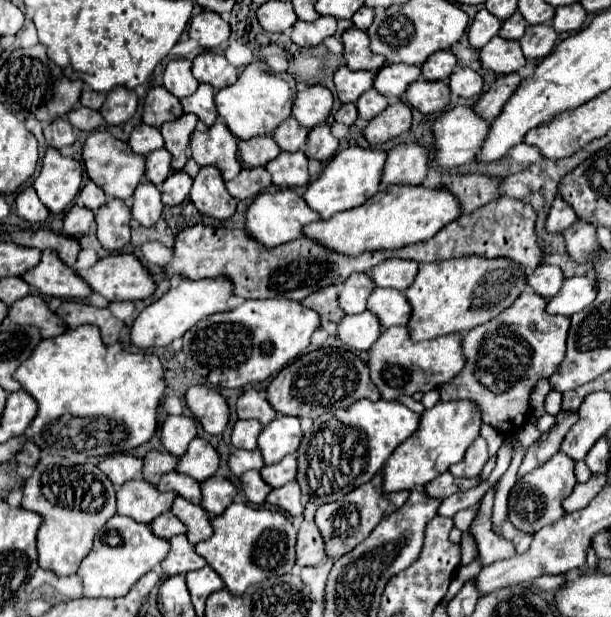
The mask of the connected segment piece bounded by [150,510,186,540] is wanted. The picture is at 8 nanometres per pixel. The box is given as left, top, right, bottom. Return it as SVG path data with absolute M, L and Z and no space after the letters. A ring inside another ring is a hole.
M170 510L160 514L150 526L152 526L152 532L156 532L156 536L166 538L166 540L176 534L186 534L186 526Z

